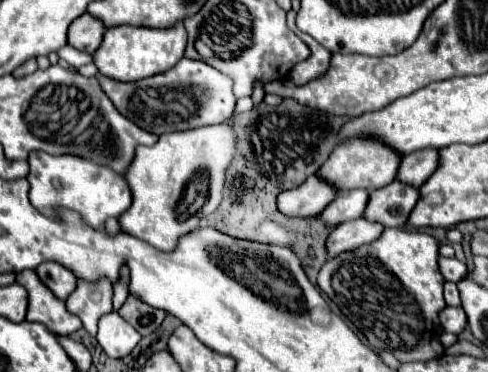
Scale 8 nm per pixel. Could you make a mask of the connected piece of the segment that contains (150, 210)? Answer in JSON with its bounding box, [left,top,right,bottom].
[120,119,238,251]

